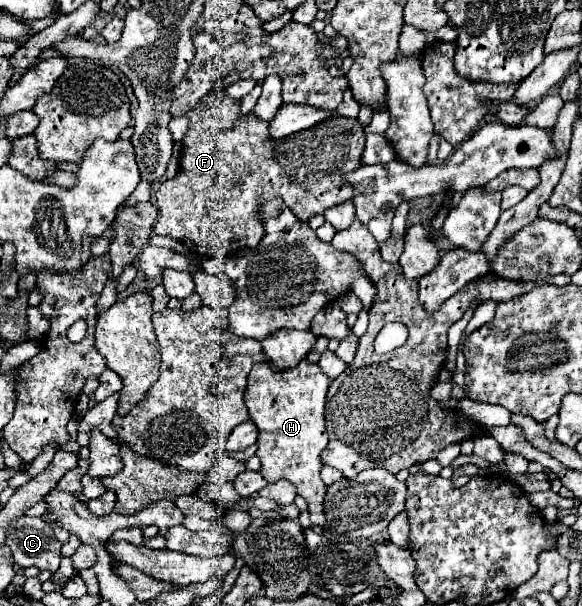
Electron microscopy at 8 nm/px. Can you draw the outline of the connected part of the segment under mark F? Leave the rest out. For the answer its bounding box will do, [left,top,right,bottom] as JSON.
[154,89,366,259]

